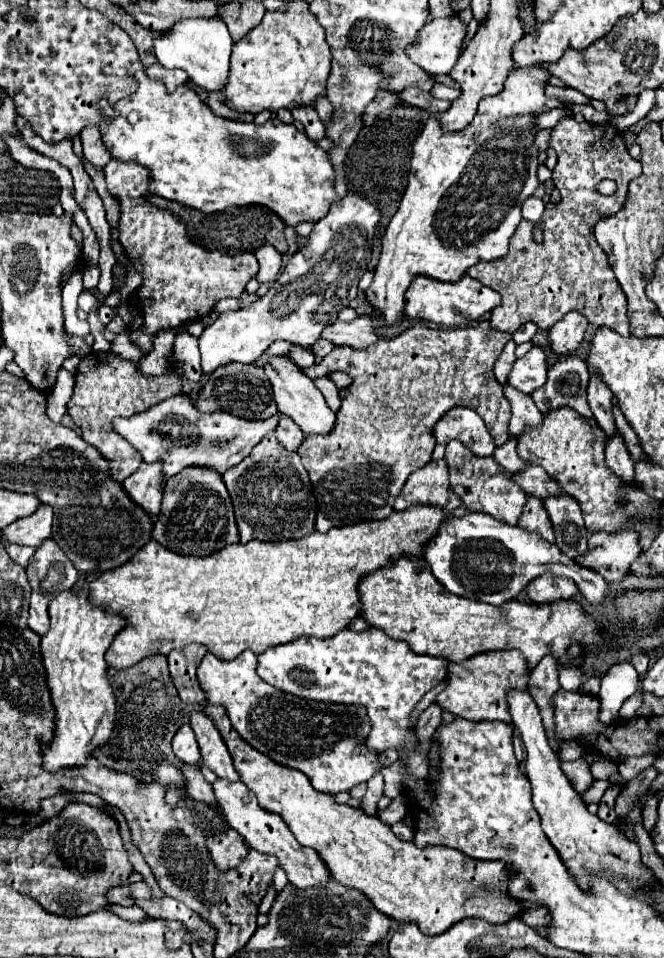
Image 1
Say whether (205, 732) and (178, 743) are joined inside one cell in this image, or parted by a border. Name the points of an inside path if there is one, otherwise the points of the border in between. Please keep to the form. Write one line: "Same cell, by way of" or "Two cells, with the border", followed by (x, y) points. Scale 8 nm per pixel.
Two cells, with the border (190, 723), (192, 730), (196, 735), (196, 740), (198, 741), (199, 749), (201, 752), (200, 764)

